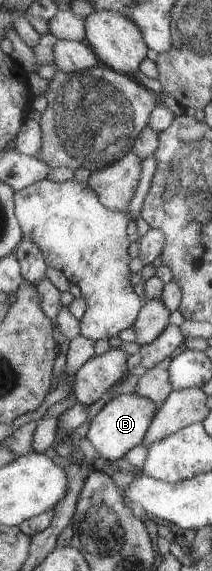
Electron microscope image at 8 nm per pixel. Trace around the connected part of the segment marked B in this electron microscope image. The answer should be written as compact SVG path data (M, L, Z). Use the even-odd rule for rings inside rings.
M120 394L106 402L100 412L88 422L85 438L94 447L96 454L108 461L124 458L134 446L140 445L155 417L157 407L148 398L133 394Z

